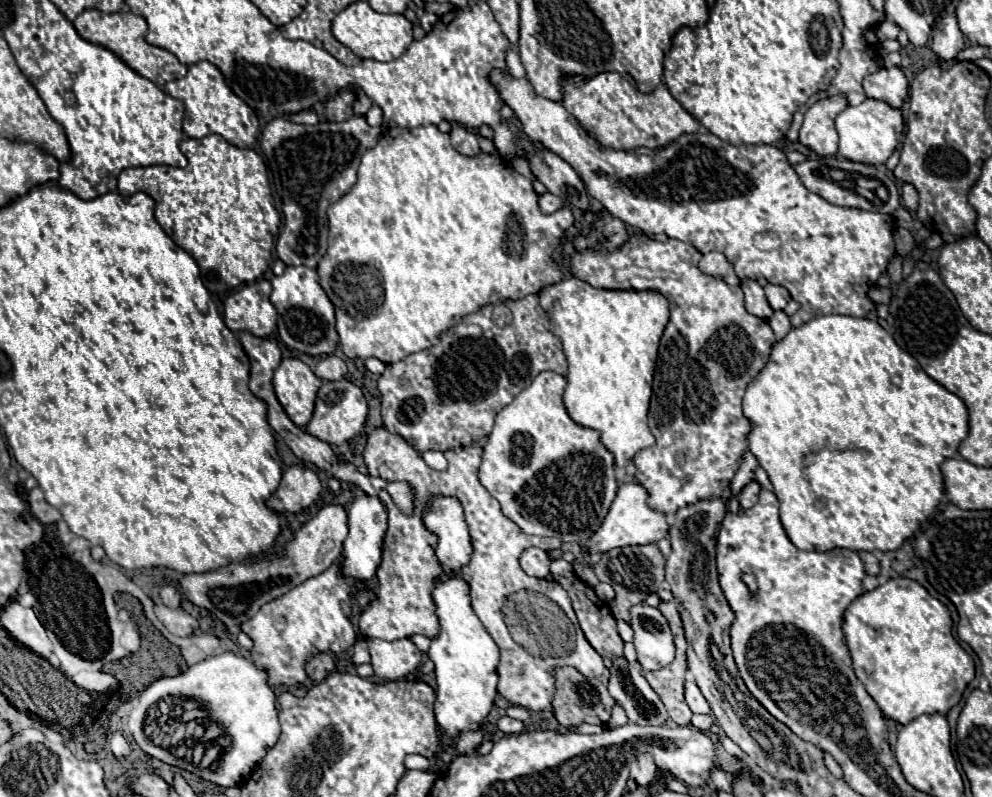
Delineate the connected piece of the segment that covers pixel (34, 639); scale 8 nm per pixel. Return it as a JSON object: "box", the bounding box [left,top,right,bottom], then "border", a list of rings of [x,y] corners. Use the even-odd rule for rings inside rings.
{"box":[1,602,53,658],"border":[[[11,602],[1,614],[1,626],[9,632],[9,636],[13,636],[13,640],[17,640],[17,644],[29,648],[41,658],[49,658],[53,654],[53,644],[31,608]]]}

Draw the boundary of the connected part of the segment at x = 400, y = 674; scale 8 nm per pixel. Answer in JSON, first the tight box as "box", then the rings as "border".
{"box":[369,638,423,682],"border":[[[369,638],[369,652],[371,652],[373,672],[383,682],[405,678],[407,674],[417,670],[423,658],[423,654],[409,638],[393,642]]]}

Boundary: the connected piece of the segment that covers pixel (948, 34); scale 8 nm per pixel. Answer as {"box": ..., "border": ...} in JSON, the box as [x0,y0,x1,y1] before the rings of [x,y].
{"box":[931,14,965,60],"border":[[[945,14],[931,34],[931,50],[945,60],[955,58],[965,48],[965,38],[953,14]]]}

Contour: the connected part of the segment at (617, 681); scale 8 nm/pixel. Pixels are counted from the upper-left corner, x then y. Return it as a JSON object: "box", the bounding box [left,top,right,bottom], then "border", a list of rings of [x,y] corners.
{"box":[609,656,669,726],"border":[[[619,656],[609,672],[609,694],[625,710],[629,722],[665,726],[669,714],[637,662],[627,662],[625,656]]]}

